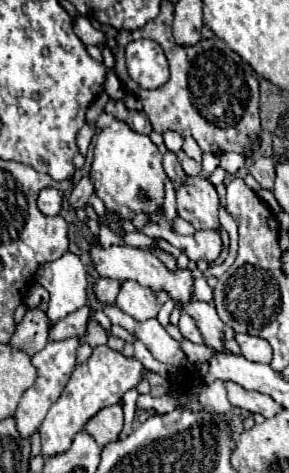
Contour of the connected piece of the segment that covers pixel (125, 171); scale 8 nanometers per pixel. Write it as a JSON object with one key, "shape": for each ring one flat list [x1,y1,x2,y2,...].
{"shape":[[115,121,97,135,89,177,95,195,105,203,105,209,119,215,123,221,133,221,137,213,155,213,163,209,167,179,163,171,163,155,147,135,133,131,123,121]]}

